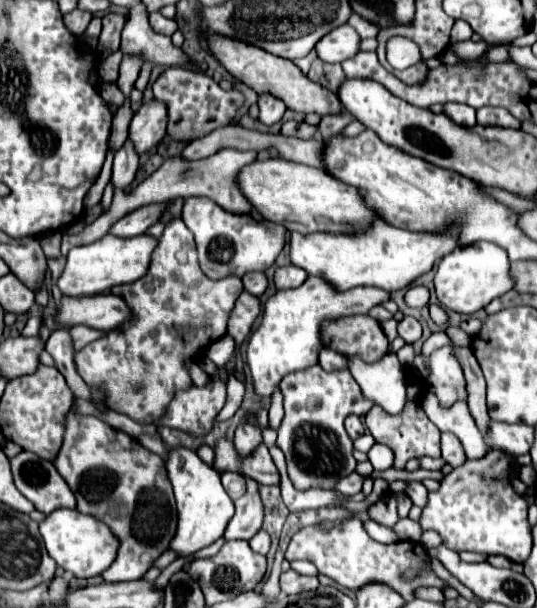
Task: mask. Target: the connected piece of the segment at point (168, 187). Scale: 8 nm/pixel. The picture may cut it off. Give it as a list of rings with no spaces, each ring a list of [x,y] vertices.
[[[224,148],[222,152],[216,152],[214,156],[208,156],[208,158],[198,160],[198,162],[186,162],[180,156],[168,158],[154,174],[150,174],[144,182],[140,182],[132,192],[116,188],[110,208],[102,216],[98,216],[92,224],[88,224],[80,234],[64,234],[62,236],[62,256],[66,256],[68,250],[74,248],[74,246],[84,246],[84,244],[92,244],[92,242],[100,240],[102,236],[108,234],[108,230],[122,216],[130,214],[132,210],[140,208],[140,206],[154,204],[154,202],[166,202],[166,200],[172,200],[172,198],[186,198],[186,196],[206,196],[206,198],[212,198],[218,206],[226,208],[228,212],[248,212],[250,214],[252,206],[242,196],[242,192],[236,184],[236,176],[238,176],[242,166],[252,164],[254,160],[256,160],[256,152],[252,152],[252,150],[238,152],[234,148]]]

